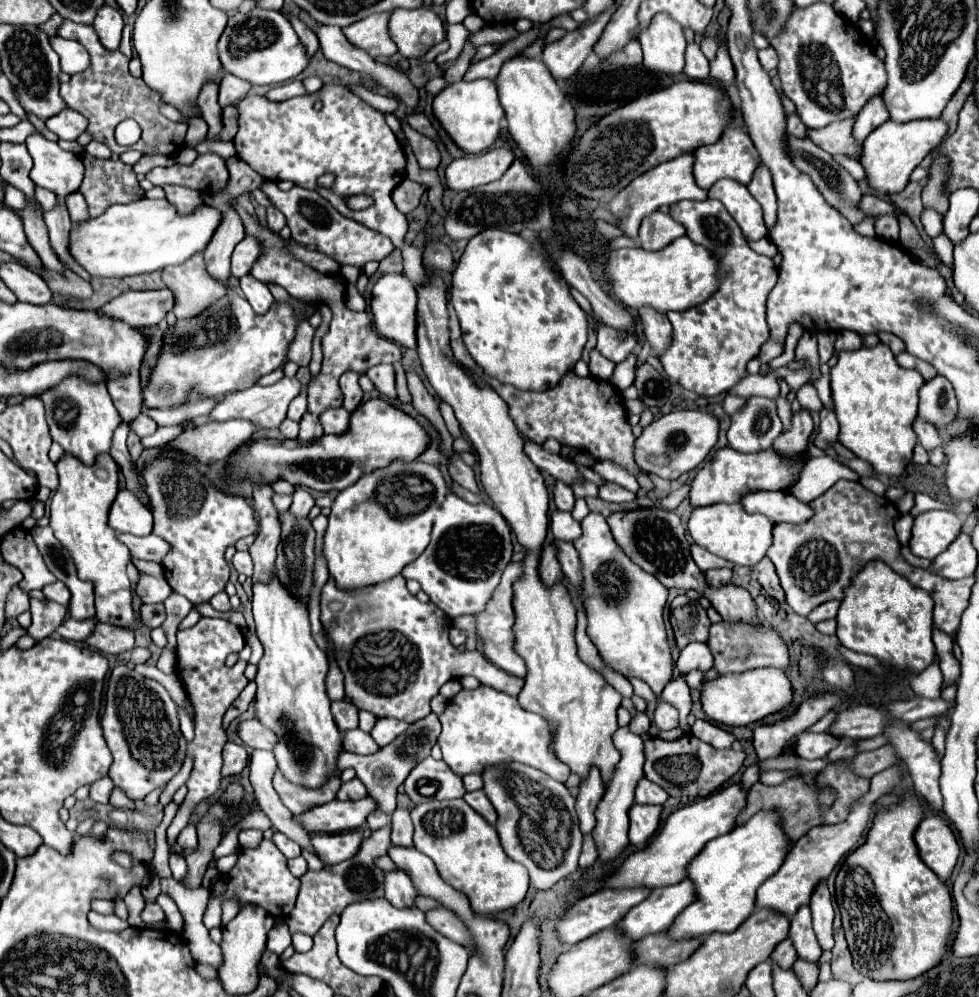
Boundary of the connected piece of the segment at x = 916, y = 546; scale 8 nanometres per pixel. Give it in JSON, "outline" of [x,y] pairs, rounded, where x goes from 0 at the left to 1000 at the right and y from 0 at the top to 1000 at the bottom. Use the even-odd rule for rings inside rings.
{"outline":[[[946,512],[934,520],[930,552],[940,560],[952,562],[964,554],[981,536],[983,522],[968,512]]]}

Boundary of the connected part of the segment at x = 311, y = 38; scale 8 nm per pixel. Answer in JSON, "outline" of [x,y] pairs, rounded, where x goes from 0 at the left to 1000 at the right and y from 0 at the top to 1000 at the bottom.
{"outline":[[[292,14],[292,18],[294,18],[294,22],[298,24],[298,28],[302,30],[306,42],[313,46],[315,54],[319,56],[319,54],[325,50],[325,36],[323,36],[306,18],[302,18],[302,16],[298,16],[298,14]]]}

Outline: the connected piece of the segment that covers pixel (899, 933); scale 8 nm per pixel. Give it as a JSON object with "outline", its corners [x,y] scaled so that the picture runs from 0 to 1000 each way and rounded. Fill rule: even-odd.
{"outline":[[[923,796],[917,806],[897,812],[883,847],[870,853],[854,879],[854,905],[860,919],[864,943],[872,961],[872,971],[895,983],[930,983],[950,973],[966,955],[972,929],[972,899],[966,887],[942,865],[934,835],[944,820],[942,804],[936,796]]]}

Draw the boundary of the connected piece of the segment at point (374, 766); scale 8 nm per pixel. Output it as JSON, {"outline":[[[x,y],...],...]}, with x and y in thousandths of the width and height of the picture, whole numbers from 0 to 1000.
{"outline":[[[439,714],[435,720],[423,724],[417,728],[417,732],[413,736],[409,736],[400,746],[388,750],[388,754],[378,756],[378,758],[368,758],[368,756],[358,756],[358,754],[347,754],[343,760],[343,770],[351,772],[351,770],[362,770],[364,778],[374,786],[376,796],[386,804],[386,810],[392,814],[402,814],[404,812],[404,796],[407,796],[407,788],[415,782],[415,778],[419,776],[419,772],[423,770],[423,766],[427,766],[429,762],[439,758],[439,750],[445,746],[449,734],[449,722],[443,714]]]}

